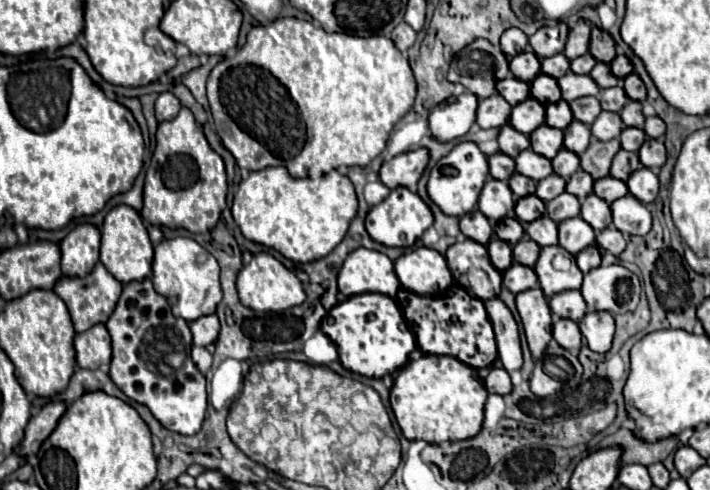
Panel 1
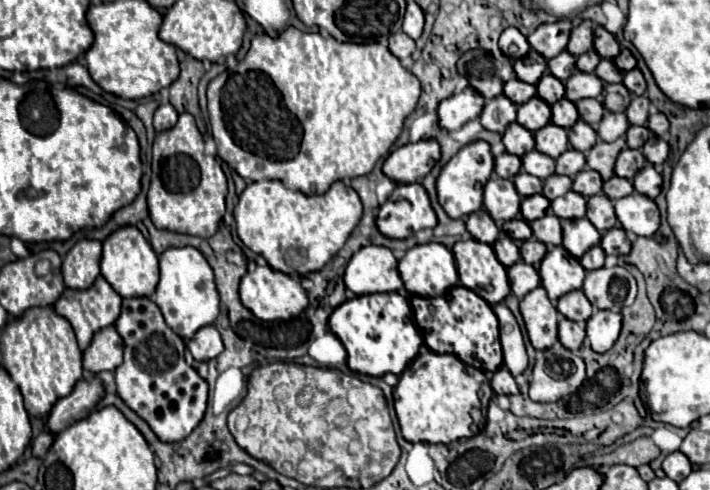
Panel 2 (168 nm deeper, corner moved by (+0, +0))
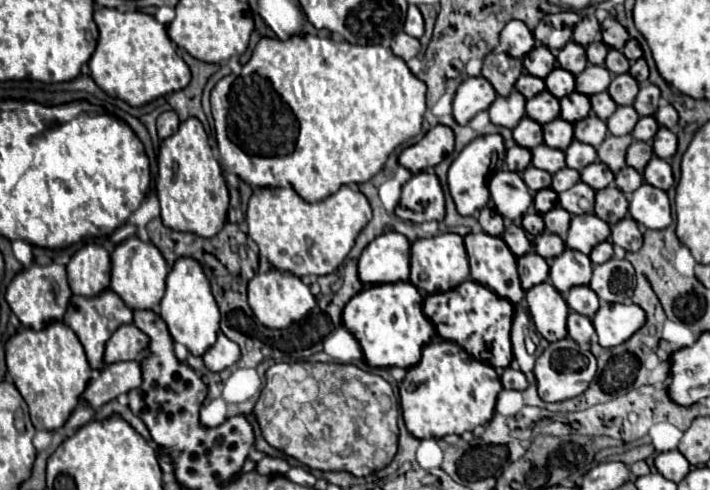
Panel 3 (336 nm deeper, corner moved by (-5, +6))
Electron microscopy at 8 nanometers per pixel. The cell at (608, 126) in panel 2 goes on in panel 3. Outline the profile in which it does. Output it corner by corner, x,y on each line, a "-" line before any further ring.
617,106
615,114
607,120
607,128
613,136
625,136
633,132
637,120
639,120
639,114
635,112
633,106

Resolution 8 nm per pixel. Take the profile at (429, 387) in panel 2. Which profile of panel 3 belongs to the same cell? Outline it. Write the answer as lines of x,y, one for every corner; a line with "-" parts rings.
437,340
423,348
423,356
415,366
407,368
407,376
399,384
401,412
407,430
419,440
443,438
447,434
461,436
493,418
495,400
501,390
499,376
491,366
473,360
455,342

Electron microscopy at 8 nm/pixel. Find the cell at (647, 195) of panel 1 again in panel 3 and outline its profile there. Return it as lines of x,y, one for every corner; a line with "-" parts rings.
653,156
651,162
645,166
643,178
647,184
661,188
661,190
669,190
673,186
673,170
671,170
669,162
665,162
663,158
657,158
657,156

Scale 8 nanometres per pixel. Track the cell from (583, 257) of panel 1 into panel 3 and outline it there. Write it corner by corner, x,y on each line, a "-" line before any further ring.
601,242
599,246
595,246
595,250
591,250
589,258
593,264
603,264
613,256
613,244
611,242

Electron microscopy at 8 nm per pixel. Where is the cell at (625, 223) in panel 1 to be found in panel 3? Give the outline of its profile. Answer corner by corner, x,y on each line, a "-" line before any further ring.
643,182
629,198
629,214
645,228
663,230
671,224
671,206
663,190

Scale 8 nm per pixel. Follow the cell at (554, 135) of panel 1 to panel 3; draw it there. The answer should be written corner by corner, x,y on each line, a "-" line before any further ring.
555,118
543,124
543,136
547,146
557,150
567,150
567,146
573,142
573,124
563,118

